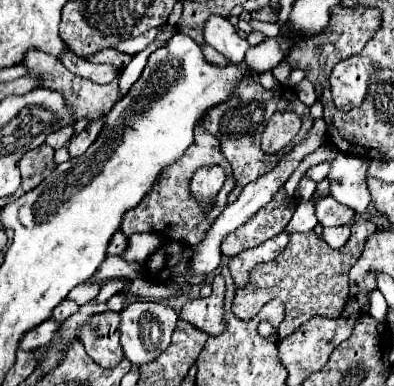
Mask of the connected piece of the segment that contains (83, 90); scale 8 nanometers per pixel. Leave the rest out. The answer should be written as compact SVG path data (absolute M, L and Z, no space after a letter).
M28 51L26 59L22 61L26 67L28 67L28 75L42 75L44 77L44 87L48 89L54 89L54 91L60 91L68 103L68 107L72 109L74 117L76 119L84 119L88 117L90 121L96 121L100 115L104 115L108 109L112 109L112 105L116 103L118 99L118 81L112 81L108 85L98 85L98 83L92 83L88 79L82 79L74 73L70 73L60 59L52 57L52 55L46 55L42 51Z

